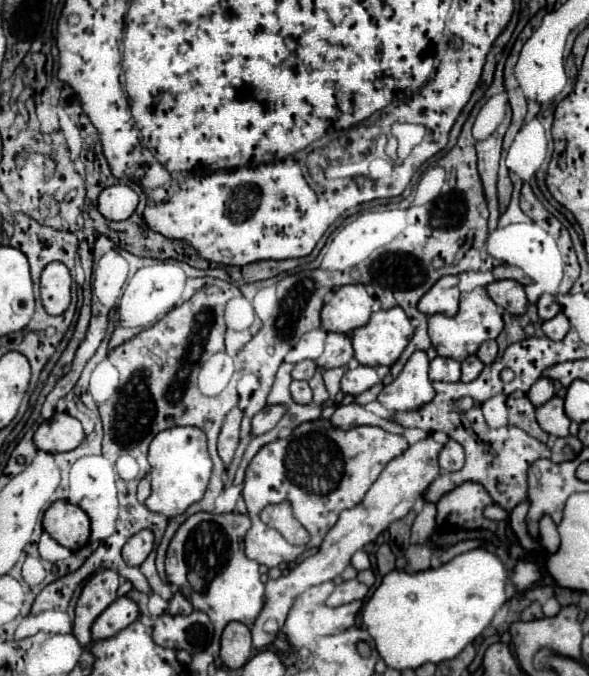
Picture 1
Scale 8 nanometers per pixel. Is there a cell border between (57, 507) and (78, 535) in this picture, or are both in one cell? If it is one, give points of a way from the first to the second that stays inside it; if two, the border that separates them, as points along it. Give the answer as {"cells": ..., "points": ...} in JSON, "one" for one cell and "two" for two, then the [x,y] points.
{"cells":"one","points":[[71,535]]}

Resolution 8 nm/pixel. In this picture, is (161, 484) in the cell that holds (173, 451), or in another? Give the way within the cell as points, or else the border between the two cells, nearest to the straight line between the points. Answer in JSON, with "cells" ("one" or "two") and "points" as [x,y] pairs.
{"cells":"one","points":[[172,468]]}

